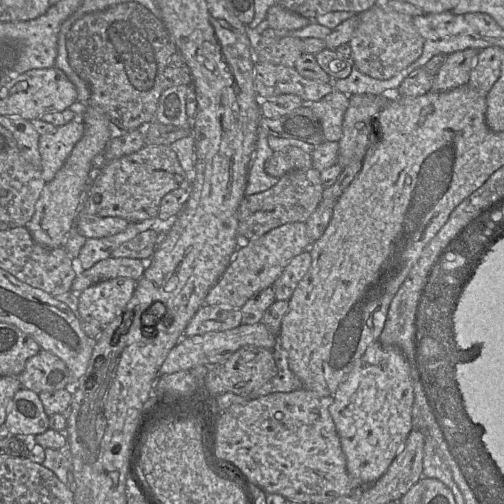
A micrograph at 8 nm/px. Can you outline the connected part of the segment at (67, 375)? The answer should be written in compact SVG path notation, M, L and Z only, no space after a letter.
M42 349L27 360L19 379L23 388L37 394L73 387L73 377L66 364L53 353Z

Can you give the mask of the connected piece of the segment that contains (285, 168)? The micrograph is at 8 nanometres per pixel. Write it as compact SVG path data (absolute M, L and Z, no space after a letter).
M287 146L273 155L265 162L265 171L268 175L281 178L294 170L307 170L313 168L312 156L302 149Z

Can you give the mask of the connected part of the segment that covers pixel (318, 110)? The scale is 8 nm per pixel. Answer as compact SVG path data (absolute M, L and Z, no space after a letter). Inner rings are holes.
M338 90L324 96L309 105L314 115L320 120L325 141L338 142L342 137L344 114L349 106L349 96Z

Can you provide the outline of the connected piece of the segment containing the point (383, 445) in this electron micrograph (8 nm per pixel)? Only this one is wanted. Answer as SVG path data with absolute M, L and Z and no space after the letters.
M379 341L372 343L339 385L329 407L352 480L360 486L376 482L388 469L412 430L413 385L409 365L402 352Z

